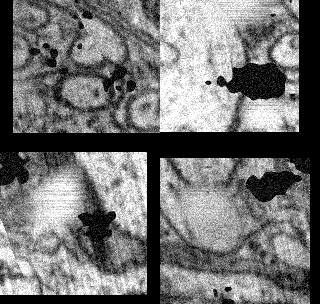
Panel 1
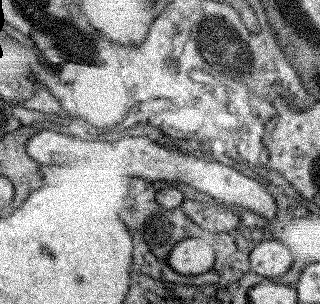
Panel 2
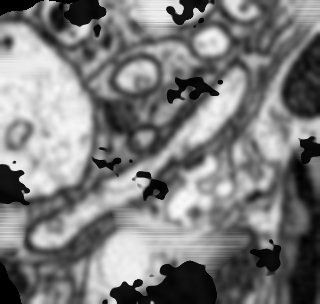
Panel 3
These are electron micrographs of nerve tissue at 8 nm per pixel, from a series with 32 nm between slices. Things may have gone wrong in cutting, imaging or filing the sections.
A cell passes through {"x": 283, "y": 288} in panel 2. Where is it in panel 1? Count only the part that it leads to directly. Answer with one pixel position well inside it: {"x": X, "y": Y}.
{"x": 88, "y": 92}

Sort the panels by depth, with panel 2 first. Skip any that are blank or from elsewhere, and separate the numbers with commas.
2, 3, 1

